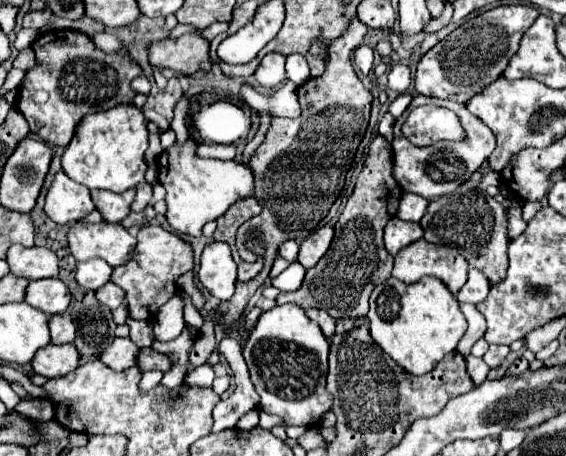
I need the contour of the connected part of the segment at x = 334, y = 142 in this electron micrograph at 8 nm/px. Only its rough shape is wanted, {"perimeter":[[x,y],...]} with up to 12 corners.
{"perimeter":[[359,18],[329,44],[251,156],[265,266],[219,310],[241,316],[279,244],[299,244],[337,200],[369,124],[351,52]]}

